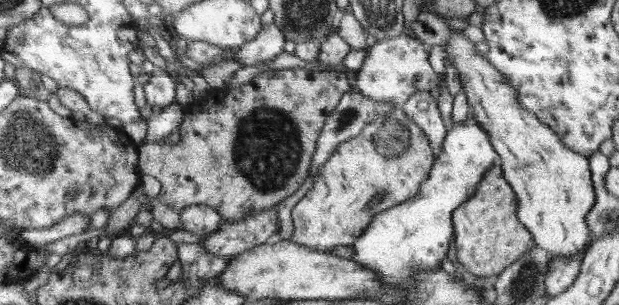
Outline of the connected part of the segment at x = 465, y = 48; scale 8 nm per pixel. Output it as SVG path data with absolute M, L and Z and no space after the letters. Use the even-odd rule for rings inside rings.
M459 29L452 30L455 30L455 33L447 43L445 60L453 62L453 66L461 74L462 88L468 106L473 108L474 119L485 128L485 132L489 132L493 146L500 153L504 179L516 193L516 216L520 224L532 234L534 246L545 250L550 259L559 256L566 260L570 256L575 256L588 243L589 228L585 224L585 217L596 202L588 159L580 153L573 152L544 121L521 107L517 101L516 89L508 83L504 73L489 61L487 54L477 54L475 44L465 34L461 34Z

